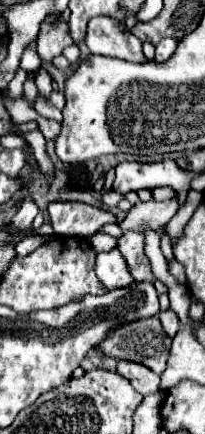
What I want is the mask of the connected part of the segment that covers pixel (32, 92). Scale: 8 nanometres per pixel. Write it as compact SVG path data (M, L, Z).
M31 71L27 72L27 79L24 83L24 95L27 98L27 100L29 101L31 107L34 107L34 101L38 95L38 90L37 87L35 85L35 81L32 78L32 73Z

